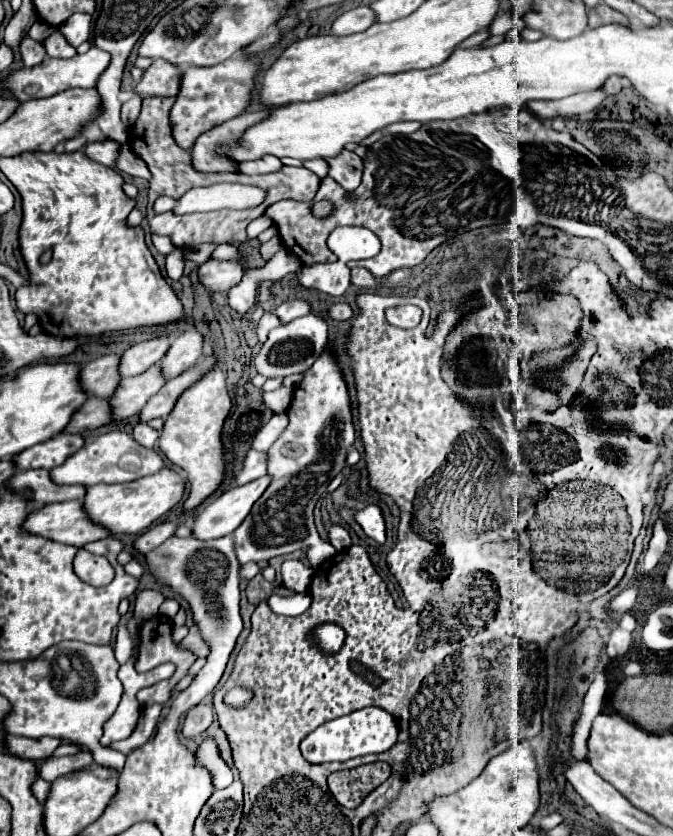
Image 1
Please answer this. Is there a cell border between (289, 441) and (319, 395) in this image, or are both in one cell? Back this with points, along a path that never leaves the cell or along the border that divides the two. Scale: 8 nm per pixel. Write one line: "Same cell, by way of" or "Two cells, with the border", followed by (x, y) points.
Same cell, by way of (302, 440)

